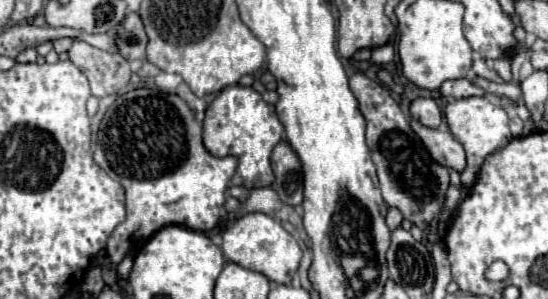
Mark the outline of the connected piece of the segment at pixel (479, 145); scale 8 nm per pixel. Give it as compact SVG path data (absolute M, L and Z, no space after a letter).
M465 97L465 99L451 101L445 107L445 117L447 117L449 131L465 147L465 153L467 153L467 167L461 173L461 183L465 187L473 185L485 157L489 153L493 153L493 151L503 149L513 139L513 135L509 131L507 111L503 107L499 107L499 105L495 105L489 97Z

